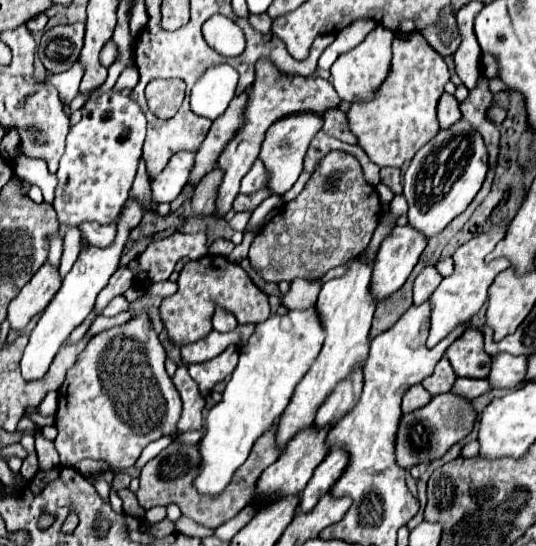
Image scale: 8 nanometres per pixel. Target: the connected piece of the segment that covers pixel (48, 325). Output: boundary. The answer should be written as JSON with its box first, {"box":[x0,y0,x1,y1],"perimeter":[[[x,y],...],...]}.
{"box":[20,202,144,380],"perimeter":[[[140,202],[128,204],[128,206],[120,212],[120,216],[118,216],[118,220],[116,220],[116,224],[118,224],[118,240],[114,240],[114,244],[112,244],[110,248],[104,248],[104,250],[100,250],[100,248],[88,248],[88,250],[80,252],[80,256],[78,256],[78,260],[74,262],[72,270],[70,270],[68,276],[62,280],[60,290],[58,290],[56,296],[50,300],[50,304],[48,304],[46,310],[42,312],[36,328],[34,328],[32,334],[30,334],[30,342],[28,342],[28,346],[26,346],[26,350],[24,350],[24,356],[22,356],[22,362],[20,362],[22,376],[24,376],[26,380],[38,380],[38,378],[42,378],[42,376],[48,372],[48,368],[50,368],[56,352],[58,352],[58,350],[62,348],[62,344],[68,340],[70,332],[72,332],[78,324],[82,324],[82,322],[86,320],[86,316],[92,312],[98,292],[108,284],[110,276],[116,272],[118,262],[120,262],[122,248],[126,246],[128,236],[130,236],[130,230],[132,230],[134,226],[138,226],[142,214],[144,214],[144,206],[142,206]]]}

